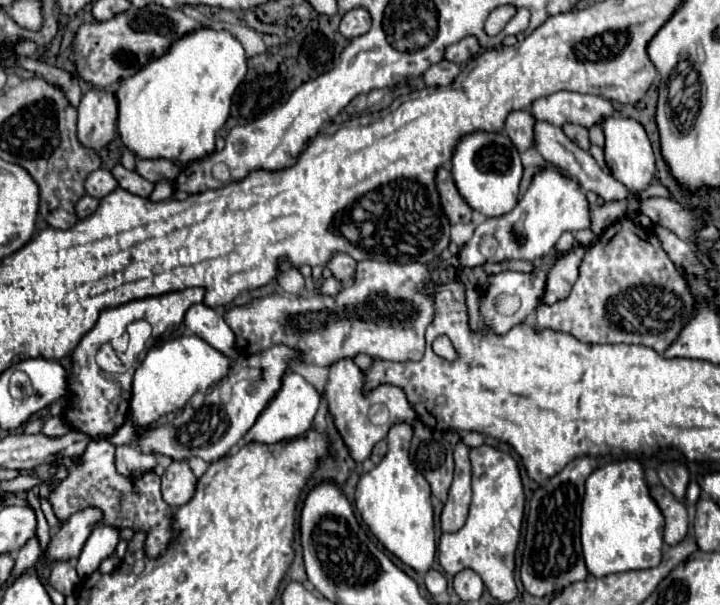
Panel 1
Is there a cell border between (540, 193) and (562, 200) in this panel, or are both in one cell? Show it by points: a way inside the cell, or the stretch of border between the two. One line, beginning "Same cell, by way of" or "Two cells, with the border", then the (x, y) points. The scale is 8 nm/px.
Same cell, by way of (567, 191)

